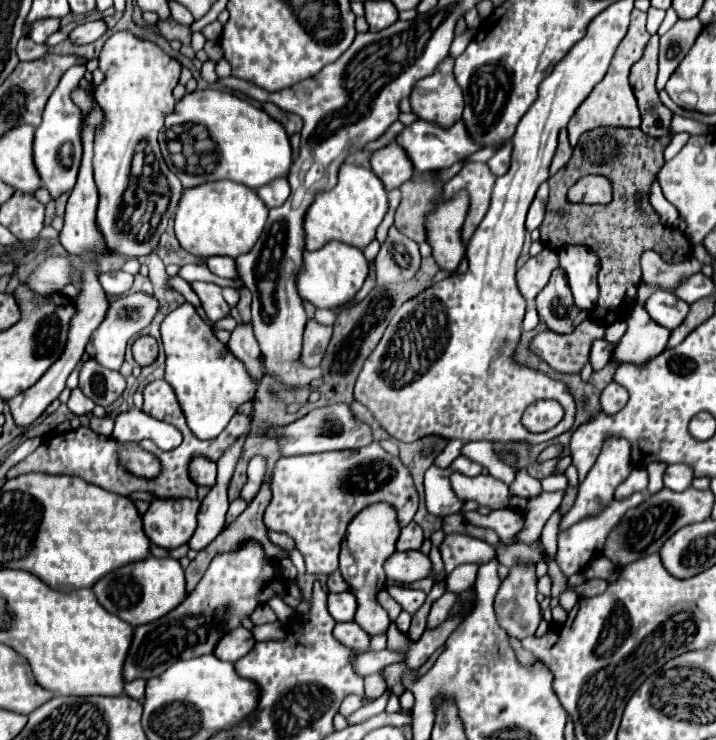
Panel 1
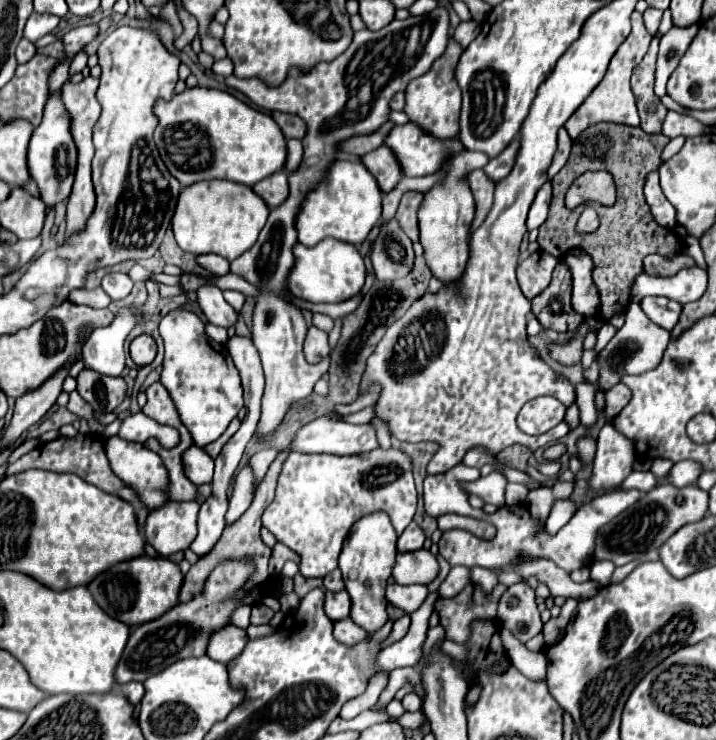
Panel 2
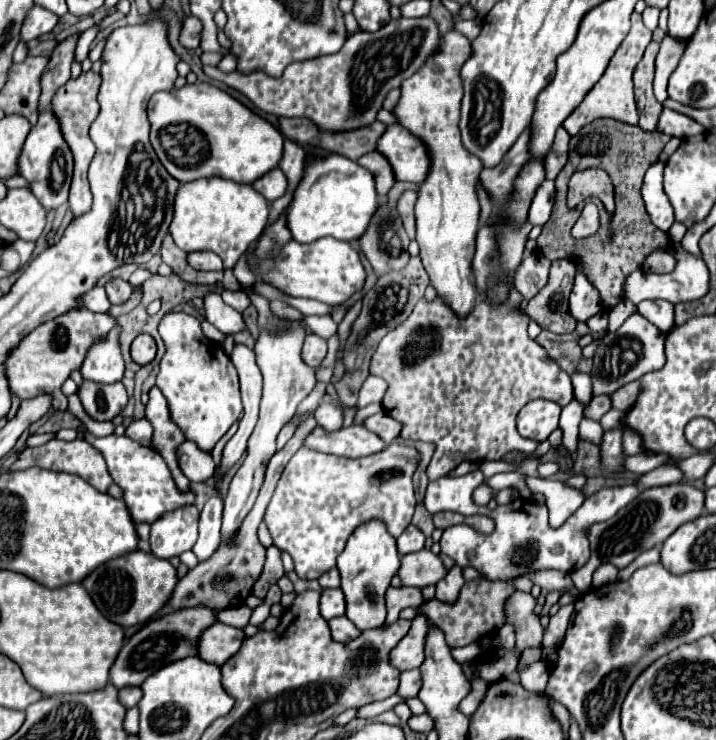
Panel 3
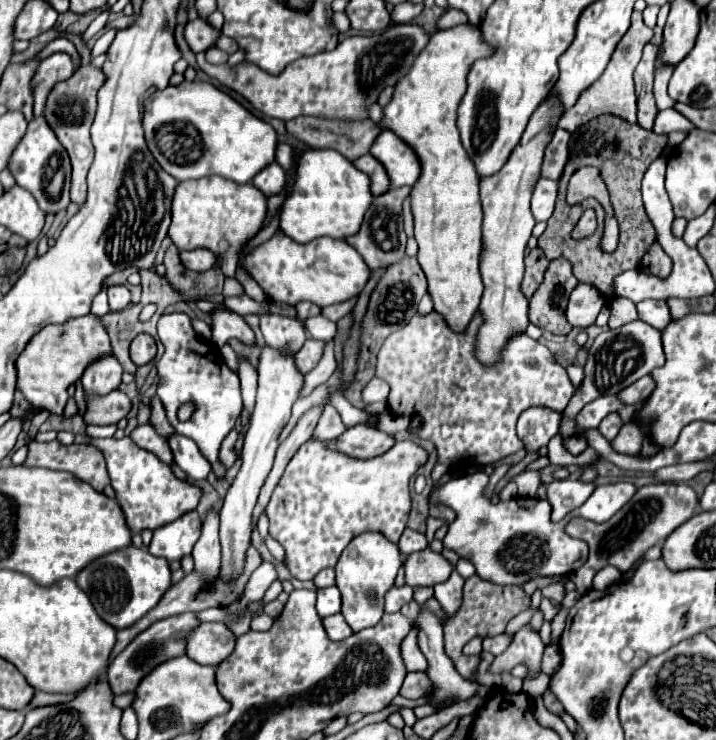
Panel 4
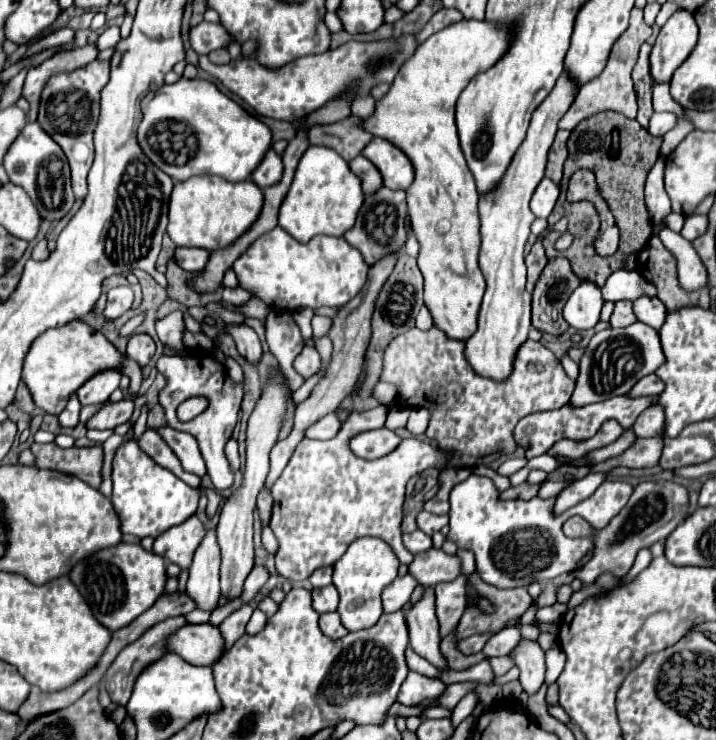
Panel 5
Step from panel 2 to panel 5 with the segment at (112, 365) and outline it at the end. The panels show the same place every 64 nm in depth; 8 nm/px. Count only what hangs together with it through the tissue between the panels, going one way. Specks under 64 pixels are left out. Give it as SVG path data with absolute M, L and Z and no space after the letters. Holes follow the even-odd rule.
M106 370L106 372L100 372L96 374L94 378L90 378L78 392L78 400L82 406L86 404L104 404L110 394L118 388L120 384L120 372L116 370Z

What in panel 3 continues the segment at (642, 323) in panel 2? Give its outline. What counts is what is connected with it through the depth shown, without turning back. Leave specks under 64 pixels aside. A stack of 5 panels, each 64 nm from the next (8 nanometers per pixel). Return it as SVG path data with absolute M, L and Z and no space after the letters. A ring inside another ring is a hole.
M632 314L616 332L604 334L600 346L592 358L592 396L612 394L628 382L642 378L646 372L658 370L664 364L664 338L666 334L658 330L654 324L646 322L640 314Z

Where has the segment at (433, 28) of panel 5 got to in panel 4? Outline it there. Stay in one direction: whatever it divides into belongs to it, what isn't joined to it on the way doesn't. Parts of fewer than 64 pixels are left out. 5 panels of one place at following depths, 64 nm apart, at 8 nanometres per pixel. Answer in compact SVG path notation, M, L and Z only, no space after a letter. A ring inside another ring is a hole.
M450 8L450 10L446 10L446 12L438 18L436 28L438 28L438 30L446 30L446 28L452 28L452 26L456 26L456 24L462 24L462 12Z

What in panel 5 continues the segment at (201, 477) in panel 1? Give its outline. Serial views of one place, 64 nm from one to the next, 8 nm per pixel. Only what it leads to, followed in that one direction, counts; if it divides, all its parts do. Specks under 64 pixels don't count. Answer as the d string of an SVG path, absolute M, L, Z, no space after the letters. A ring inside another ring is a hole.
M170 426L156 428L156 432L176 452L176 456L182 462L182 468L186 472L192 472L192 474L198 474L198 476L204 476L206 474L206 464L204 464L204 460L200 456L198 442L194 440L194 436L190 436L186 432L178 432L178 430L170 428Z

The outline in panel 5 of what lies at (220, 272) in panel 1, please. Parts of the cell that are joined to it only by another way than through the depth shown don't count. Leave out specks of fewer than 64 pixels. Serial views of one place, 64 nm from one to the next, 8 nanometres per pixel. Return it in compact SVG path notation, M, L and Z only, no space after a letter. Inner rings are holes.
M176 248L174 260L186 272L200 272L206 266L208 252L204 248Z

